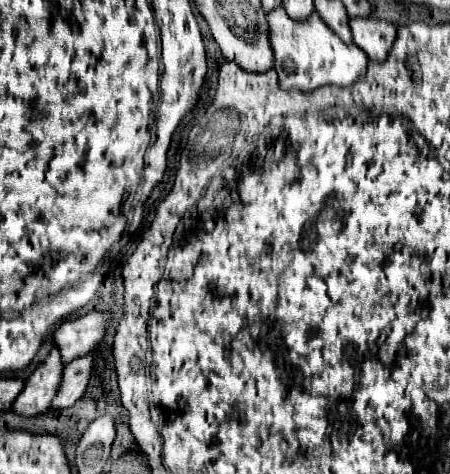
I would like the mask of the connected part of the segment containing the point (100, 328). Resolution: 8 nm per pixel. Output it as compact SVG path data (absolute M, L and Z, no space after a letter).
M90 311L80 319L64 321L54 331L54 341L62 351L62 359L68 363L84 353L90 353L106 335L106 325L112 319L110 311Z

